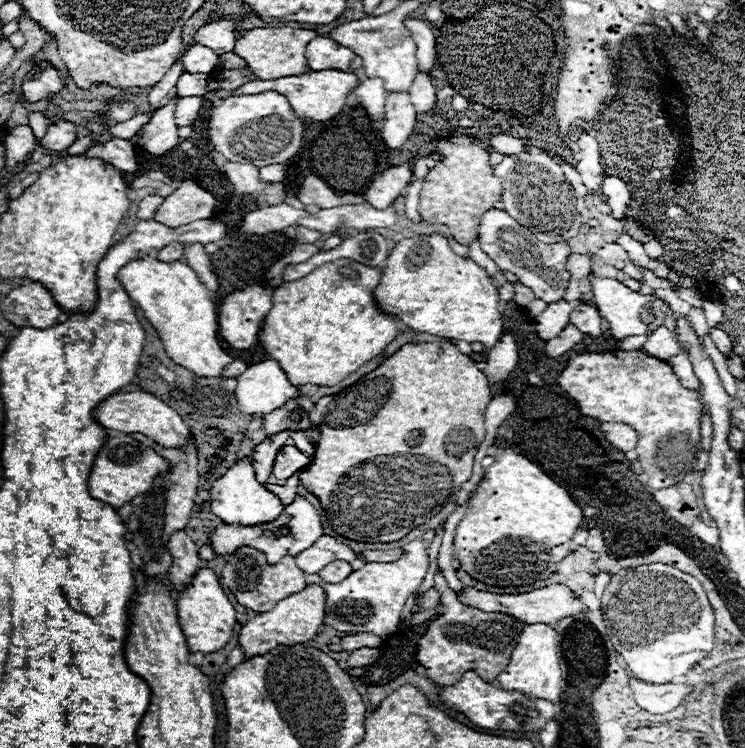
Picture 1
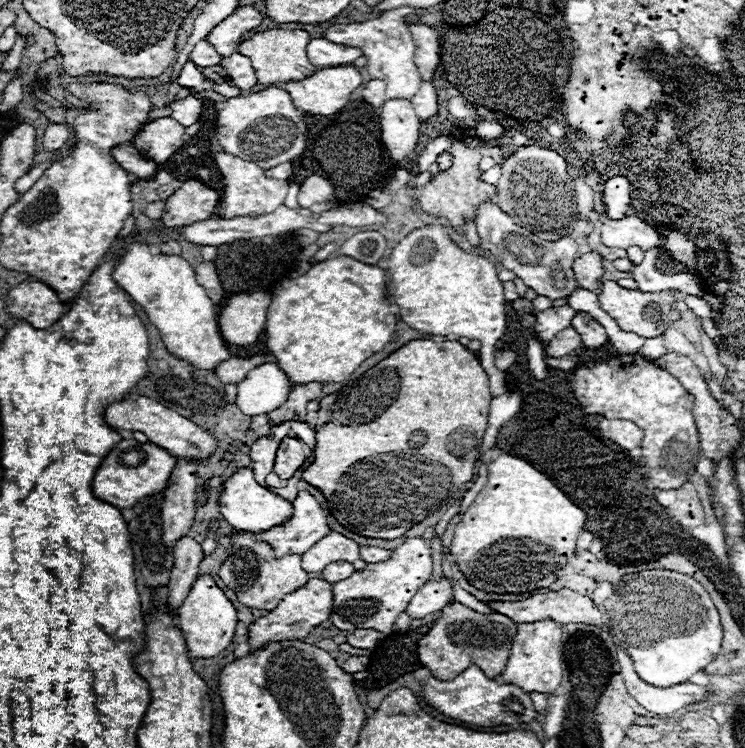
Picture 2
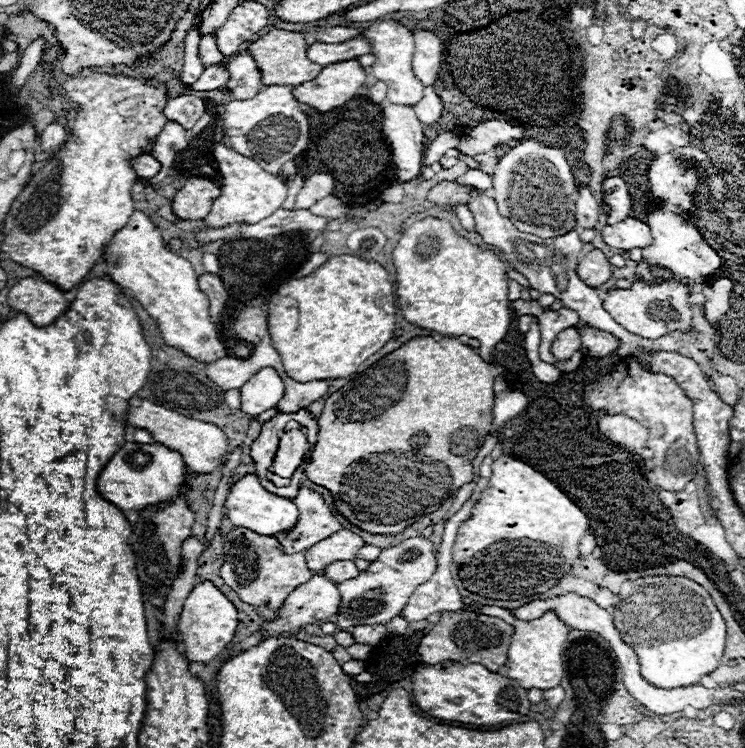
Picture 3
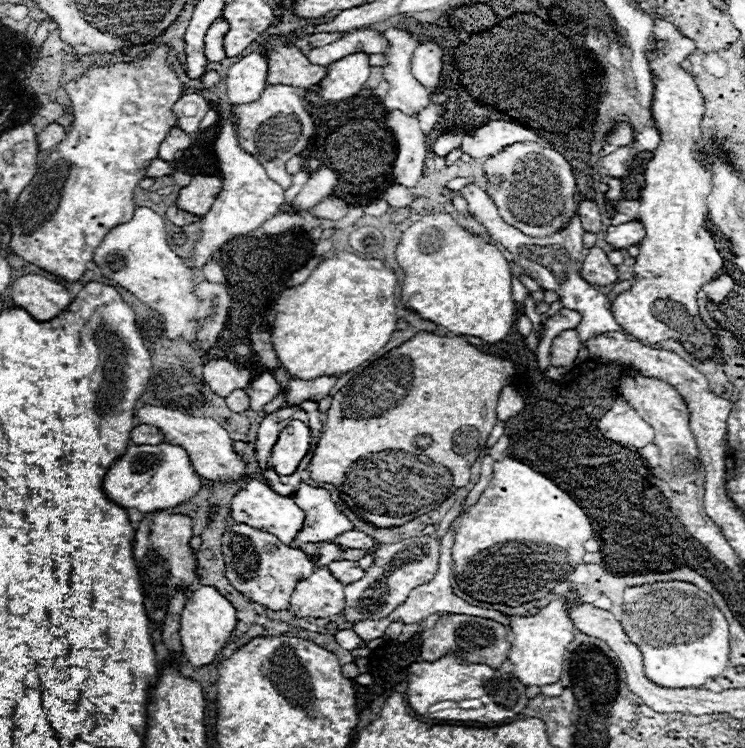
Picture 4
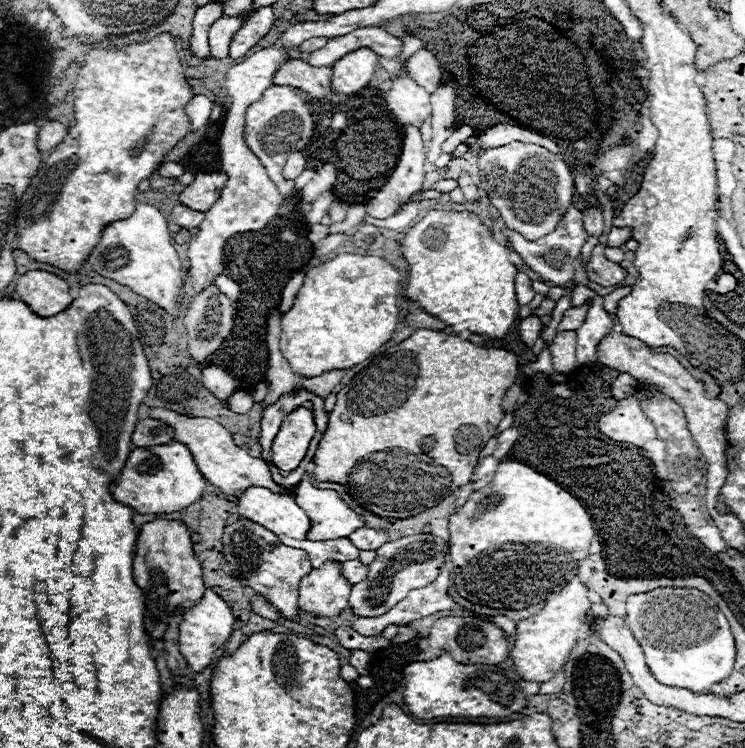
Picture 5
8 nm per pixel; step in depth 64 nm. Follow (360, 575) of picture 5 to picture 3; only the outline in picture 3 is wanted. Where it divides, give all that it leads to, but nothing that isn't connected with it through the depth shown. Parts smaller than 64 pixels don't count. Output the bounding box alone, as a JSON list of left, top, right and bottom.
[324,560,360,582]

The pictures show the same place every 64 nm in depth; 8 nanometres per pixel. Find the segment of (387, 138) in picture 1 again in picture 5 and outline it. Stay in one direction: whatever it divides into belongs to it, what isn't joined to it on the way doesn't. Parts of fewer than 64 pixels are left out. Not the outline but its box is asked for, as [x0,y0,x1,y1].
[366,126,424,218]

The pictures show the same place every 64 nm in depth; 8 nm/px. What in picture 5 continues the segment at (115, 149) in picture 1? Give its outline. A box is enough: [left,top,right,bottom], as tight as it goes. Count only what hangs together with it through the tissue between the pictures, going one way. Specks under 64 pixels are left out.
[158,162,186,178]

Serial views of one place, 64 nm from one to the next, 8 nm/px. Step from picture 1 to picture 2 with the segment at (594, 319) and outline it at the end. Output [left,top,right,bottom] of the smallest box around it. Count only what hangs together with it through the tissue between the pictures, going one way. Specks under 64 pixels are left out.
[572,314,608,350]

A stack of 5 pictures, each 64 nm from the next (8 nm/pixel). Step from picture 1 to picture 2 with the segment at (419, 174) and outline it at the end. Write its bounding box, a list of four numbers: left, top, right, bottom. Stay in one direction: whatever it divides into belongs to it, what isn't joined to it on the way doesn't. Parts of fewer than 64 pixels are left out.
[418,136,456,172]

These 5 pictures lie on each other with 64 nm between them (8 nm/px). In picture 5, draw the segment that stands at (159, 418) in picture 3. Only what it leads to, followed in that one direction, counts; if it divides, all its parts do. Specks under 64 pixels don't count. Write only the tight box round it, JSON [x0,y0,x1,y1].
[150,408,294,496]

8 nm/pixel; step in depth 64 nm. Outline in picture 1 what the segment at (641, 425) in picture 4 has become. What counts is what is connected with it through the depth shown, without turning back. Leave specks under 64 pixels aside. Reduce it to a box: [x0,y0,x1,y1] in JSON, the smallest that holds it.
[600,422,638,452]

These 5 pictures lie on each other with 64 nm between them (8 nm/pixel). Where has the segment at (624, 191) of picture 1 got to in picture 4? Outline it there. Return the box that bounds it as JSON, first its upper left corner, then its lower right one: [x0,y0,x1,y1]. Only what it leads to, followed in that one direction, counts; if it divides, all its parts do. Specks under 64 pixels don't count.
[605,18,724,360]

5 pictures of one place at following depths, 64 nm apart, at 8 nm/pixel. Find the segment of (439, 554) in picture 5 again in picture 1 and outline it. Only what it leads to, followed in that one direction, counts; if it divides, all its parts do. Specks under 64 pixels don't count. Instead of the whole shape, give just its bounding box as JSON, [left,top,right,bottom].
[324,540,430,638]

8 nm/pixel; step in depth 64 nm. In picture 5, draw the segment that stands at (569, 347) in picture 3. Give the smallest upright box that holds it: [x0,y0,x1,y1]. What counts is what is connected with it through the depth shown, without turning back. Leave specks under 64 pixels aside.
[550,332,576,374]

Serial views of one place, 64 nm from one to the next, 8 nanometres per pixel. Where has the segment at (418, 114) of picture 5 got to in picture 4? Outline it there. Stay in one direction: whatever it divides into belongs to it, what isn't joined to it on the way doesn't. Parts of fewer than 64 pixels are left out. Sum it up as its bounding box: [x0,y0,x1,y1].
[382,30,430,116]

